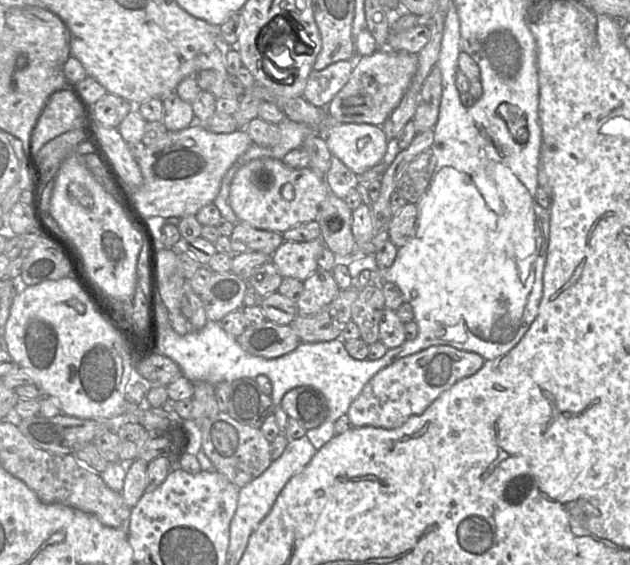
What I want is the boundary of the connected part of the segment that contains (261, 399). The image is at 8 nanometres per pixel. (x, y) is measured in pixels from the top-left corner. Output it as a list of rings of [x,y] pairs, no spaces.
[[[241,378],[230,384],[227,413],[239,423],[260,429],[275,408],[271,396],[262,392],[255,379]]]

